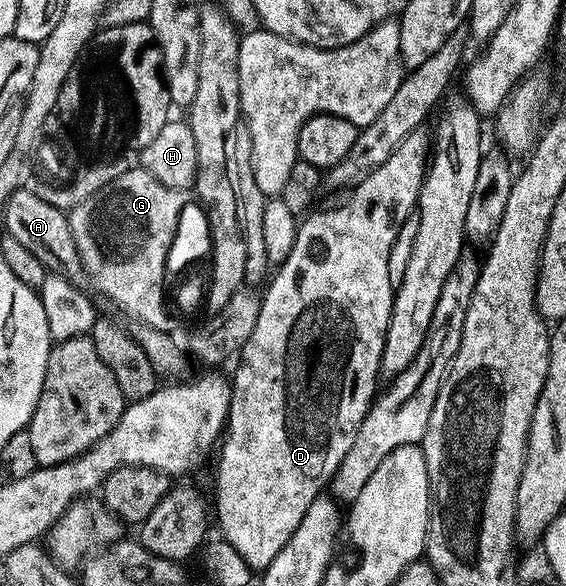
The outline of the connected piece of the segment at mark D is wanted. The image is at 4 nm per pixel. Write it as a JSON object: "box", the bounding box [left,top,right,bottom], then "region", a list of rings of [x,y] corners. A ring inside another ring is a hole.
{"box":[215,131,427,570],"region":[[[424,131],[411,133],[400,146],[383,162],[366,180],[361,181],[348,193],[349,201],[333,208],[330,212],[321,212],[318,216],[309,214],[297,225],[295,246],[291,246],[291,254],[279,265],[276,265],[271,279],[261,296],[259,322],[255,322],[255,330],[251,338],[247,338],[245,347],[239,353],[236,361],[237,369],[231,372],[233,393],[229,403],[229,419],[227,431],[219,444],[221,457],[217,460],[217,508],[215,504],[215,520],[221,523],[220,535],[227,543],[239,552],[239,557],[252,570],[263,570],[275,562],[275,554],[287,546],[287,542],[299,530],[299,522],[303,522],[303,514],[307,514],[307,506],[322,495],[321,488],[332,481],[333,475],[339,470],[339,462],[351,450],[351,442],[355,442],[355,434],[359,434],[361,423],[375,397],[378,395],[377,380],[381,376],[381,355],[383,342],[387,334],[387,326],[393,309],[393,293],[395,285],[387,274],[387,258],[391,254],[391,246],[399,234],[399,226],[408,216],[414,215],[417,199],[421,193],[423,179],[423,161],[427,156],[427,136]]]}

